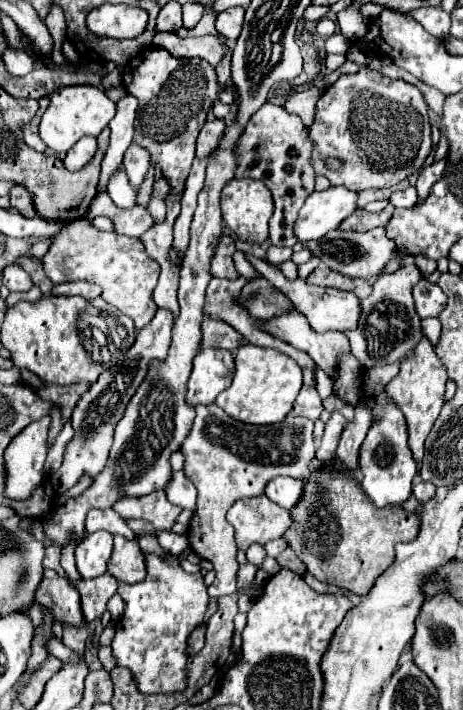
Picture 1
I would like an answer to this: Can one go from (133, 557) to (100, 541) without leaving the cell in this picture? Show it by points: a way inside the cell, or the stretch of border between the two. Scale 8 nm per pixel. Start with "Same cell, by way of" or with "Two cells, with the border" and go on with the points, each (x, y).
Two cells, with the border (107, 573), (108, 561), (111, 557), (114, 546), (114, 535)

